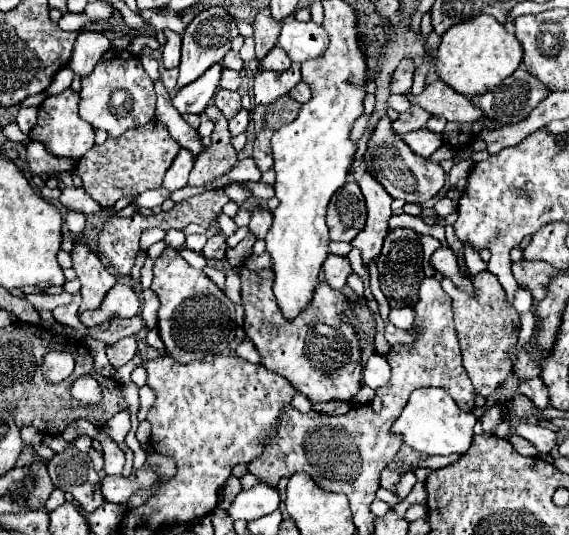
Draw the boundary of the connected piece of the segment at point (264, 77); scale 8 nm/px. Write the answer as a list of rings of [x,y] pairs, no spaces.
[[[294,62],[288,70],[282,72],[258,72],[254,78],[254,102],[270,104],[276,98],[288,94],[300,82],[300,64]]]

